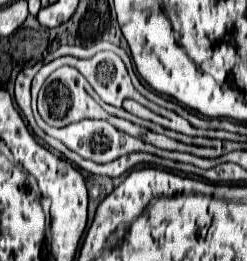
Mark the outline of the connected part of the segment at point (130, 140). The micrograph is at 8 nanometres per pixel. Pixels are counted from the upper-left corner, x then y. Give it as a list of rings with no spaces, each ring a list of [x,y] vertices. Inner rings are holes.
[[[35,112],[35,118],[37,118],[39,128],[41,128],[45,134],[49,134],[49,136],[57,138],[59,142],[63,142],[69,150],[77,152],[81,158],[93,160],[93,162],[99,162],[99,164],[111,162],[111,160],[115,160],[115,158],[119,158],[119,156],[123,156],[123,154],[131,154],[131,152],[153,152],[155,156],[159,156],[159,152],[161,152],[161,148],[155,148],[155,146],[143,142],[141,138],[133,138],[133,136],[125,134],[125,132],[113,128],[113,126],[111,126],[109,122],[105,122],[105,120],[81,120],[81,122],[69,124],[69,126],[65,126],[65,128],[53,128],[53,126],[45,124],[45,122],[39,118],[37,112]]]

